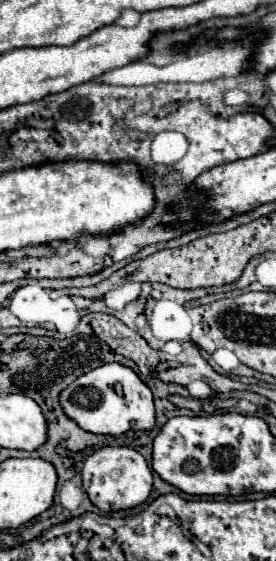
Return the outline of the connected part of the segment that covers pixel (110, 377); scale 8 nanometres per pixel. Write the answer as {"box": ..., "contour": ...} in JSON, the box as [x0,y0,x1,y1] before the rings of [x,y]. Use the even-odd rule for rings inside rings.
{"box":[59,362,155,436],"contour":[[[115,362],[103,364],[79,376],[59,394],[59,404],[73,422],[77,422],[83,430],[93,434],[121,436],[129,430],[151,430],[155,426],[155,406],[153,406],[151,390],[141,382],[141,378],[131,368],[119,366]],[[127,380],[131,380],[131,388],[125,386]]]}

